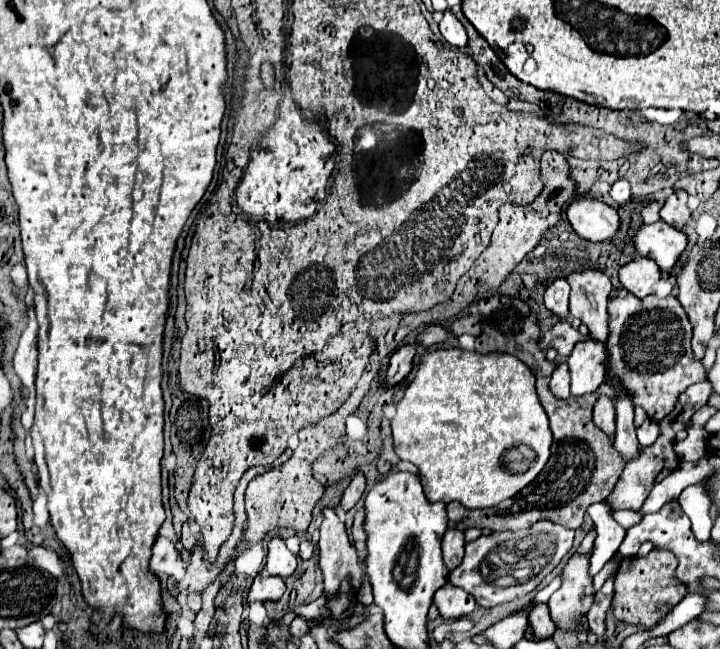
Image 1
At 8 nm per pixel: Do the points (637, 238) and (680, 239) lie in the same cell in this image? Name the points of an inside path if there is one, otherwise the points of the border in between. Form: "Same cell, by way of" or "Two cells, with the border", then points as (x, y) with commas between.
Same cell, by way of (658, 239)

